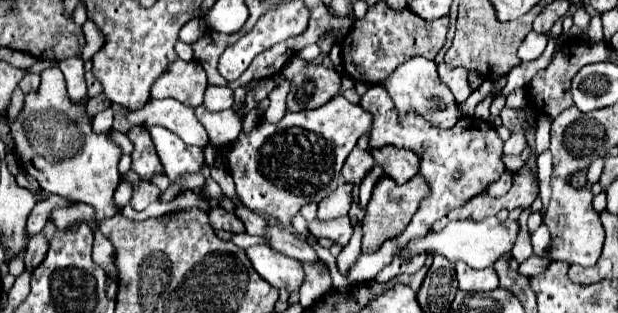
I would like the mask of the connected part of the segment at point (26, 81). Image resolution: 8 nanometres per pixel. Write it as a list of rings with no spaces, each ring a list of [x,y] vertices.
[[[33,72],[25,74],[25,76],[21,78],[21,82],[19,82],[19,88],[23,90],[23,94],[27,94],[29,90],[33,90],[33,88],[37,88],[37,86],[39,86],[39,74],[33,74]]]

